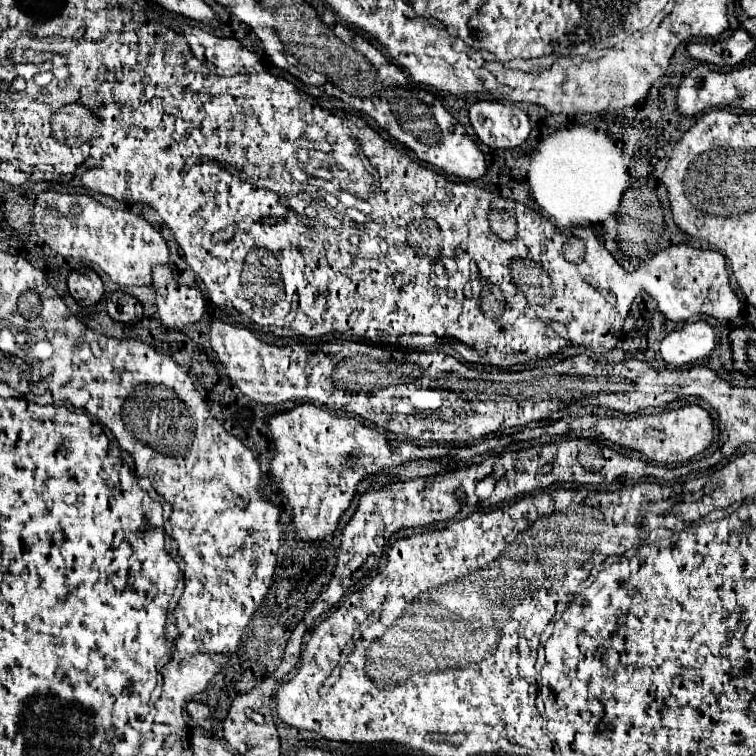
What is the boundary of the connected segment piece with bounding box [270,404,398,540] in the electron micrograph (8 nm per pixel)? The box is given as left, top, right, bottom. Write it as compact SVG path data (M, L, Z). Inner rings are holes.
M300 404L294 410L272 416L270 432L276 444L270 474L276 478L276 488L294 508L292 516L302 540L320 540L336 530L342 512L354 498L356 484L376 472L376 444L378 458L388 458L382 460L384 464L398 462L396 448L384 448L380 432L356 418L332 416L314 404Z

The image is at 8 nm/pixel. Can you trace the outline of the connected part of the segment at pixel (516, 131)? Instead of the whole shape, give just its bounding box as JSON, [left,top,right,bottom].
[470,102,530,148]

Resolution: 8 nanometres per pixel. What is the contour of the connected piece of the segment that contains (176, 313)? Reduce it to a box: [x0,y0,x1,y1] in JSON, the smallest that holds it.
[154,266,204,328]

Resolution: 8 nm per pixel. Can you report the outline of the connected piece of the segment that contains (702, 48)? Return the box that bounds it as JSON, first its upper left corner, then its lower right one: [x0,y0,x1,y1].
[686,28,752,66]

